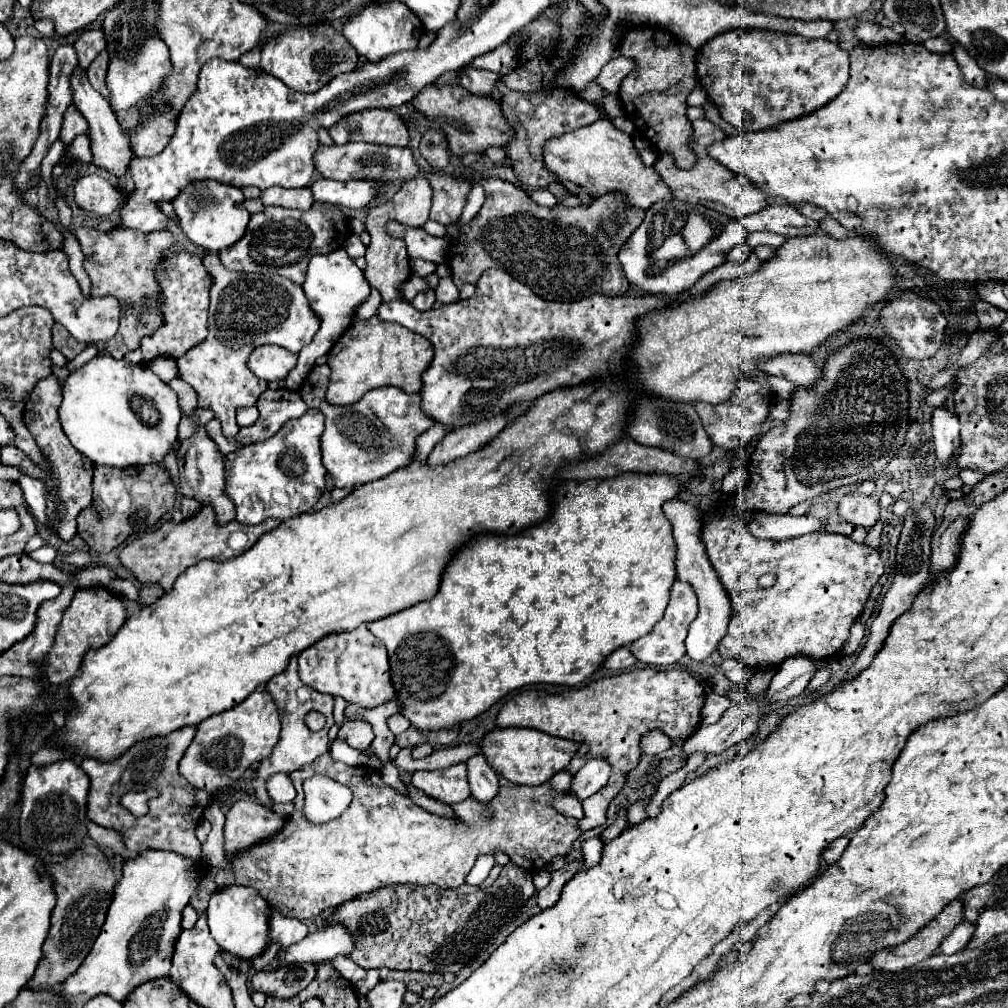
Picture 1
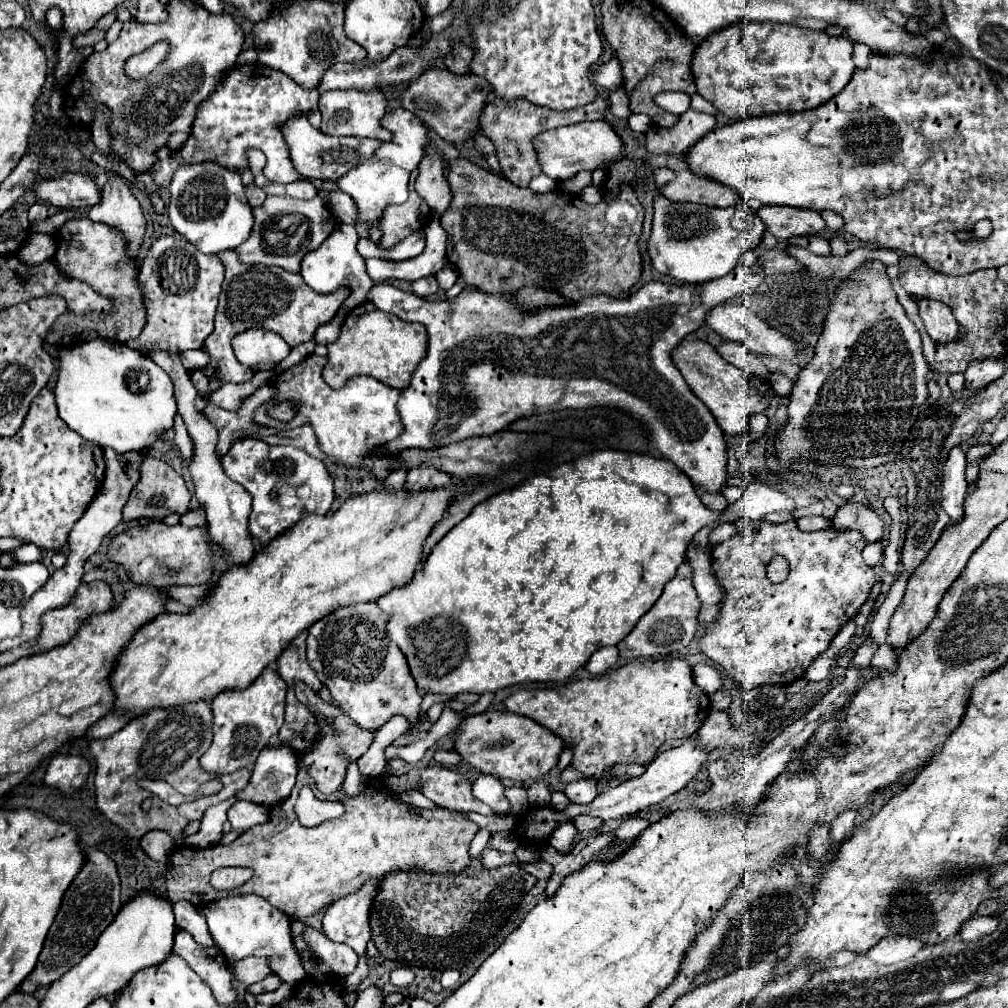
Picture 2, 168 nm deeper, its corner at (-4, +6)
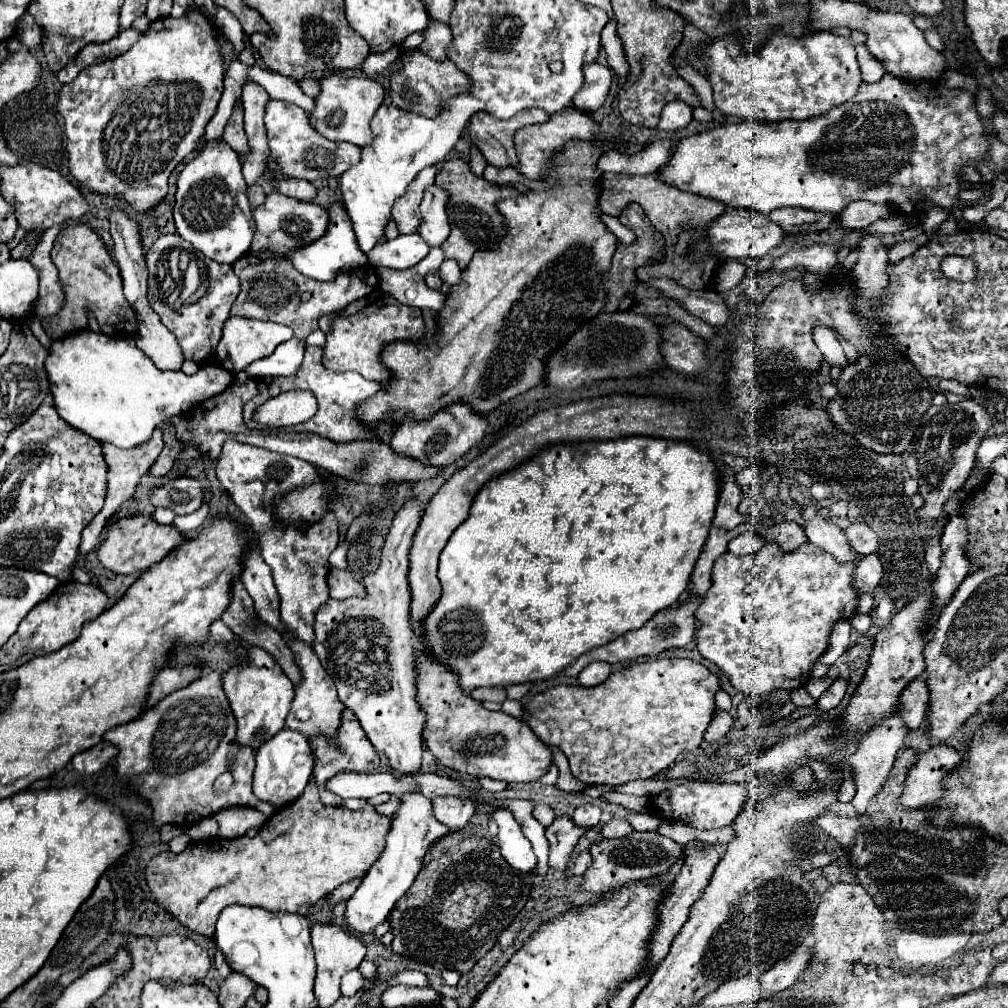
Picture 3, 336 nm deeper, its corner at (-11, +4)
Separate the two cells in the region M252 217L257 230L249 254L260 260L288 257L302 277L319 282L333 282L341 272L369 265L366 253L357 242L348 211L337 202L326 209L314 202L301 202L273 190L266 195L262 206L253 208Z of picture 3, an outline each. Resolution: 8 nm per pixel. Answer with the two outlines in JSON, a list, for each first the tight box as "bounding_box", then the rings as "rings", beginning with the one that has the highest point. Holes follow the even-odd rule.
[{"bounding_box":[249,190,329,260],"rings":[[[277,190],[266,195],[266,201],[262,206],[253,208],[252,217],[257,230],[252,239],[249,254],[260,260],[284,258],[290,252],[316,242],[326,233],[329,224],[328,209],[314,202],[301,202],[301,200],[284,196]]]},{"bounding_box":[287,202,369,282],"rings":[[[337,202],[329,205],[327,209],[329,212],[329,224],[322,238],[287,255],[302,277],[318,280],[319,282],[333,282],[341,272],[352,271],[369,265],[366,253],[360,249],[357,242],[352,227],[352,219],[349,218],[348,211],[344,209],[343,205],[338,205]]]}]

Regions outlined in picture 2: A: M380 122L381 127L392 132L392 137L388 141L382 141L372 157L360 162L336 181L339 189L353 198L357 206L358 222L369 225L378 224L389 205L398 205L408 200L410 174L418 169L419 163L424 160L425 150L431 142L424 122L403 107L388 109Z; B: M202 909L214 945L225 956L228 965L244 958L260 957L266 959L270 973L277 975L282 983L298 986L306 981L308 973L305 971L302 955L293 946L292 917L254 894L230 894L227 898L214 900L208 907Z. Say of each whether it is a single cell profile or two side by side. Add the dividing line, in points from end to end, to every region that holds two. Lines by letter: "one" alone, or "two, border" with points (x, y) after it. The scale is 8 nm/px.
A: one
B: one

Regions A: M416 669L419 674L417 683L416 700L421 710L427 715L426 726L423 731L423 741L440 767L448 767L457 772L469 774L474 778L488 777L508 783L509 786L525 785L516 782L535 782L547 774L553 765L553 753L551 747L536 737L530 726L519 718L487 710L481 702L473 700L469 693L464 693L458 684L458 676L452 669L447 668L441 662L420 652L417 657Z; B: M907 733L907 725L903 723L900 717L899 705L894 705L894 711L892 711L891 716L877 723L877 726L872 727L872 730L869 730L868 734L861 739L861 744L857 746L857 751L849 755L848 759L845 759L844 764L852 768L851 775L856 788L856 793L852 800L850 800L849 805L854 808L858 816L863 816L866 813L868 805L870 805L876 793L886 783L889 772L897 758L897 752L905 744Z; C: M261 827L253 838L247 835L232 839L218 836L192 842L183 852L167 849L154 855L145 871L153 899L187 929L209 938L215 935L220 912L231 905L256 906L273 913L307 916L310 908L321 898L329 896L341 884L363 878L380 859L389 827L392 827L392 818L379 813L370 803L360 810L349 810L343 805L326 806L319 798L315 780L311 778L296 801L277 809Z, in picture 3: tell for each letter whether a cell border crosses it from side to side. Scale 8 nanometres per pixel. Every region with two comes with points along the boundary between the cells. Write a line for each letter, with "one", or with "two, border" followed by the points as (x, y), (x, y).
A: one
B: one
C: one

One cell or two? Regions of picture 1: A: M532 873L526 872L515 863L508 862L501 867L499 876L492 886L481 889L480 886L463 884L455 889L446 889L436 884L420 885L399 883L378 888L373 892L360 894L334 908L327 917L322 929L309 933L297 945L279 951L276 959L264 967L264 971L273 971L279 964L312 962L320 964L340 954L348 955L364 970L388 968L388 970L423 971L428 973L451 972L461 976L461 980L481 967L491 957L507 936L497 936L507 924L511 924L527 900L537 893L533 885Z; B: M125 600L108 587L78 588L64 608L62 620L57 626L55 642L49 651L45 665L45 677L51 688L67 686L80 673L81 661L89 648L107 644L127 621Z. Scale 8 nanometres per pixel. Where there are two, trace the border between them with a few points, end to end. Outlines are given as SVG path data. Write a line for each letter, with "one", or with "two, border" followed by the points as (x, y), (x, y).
A: two, border (325, 926), (339, 923), (348, 931), (353, 945), (348, 955)
B: one

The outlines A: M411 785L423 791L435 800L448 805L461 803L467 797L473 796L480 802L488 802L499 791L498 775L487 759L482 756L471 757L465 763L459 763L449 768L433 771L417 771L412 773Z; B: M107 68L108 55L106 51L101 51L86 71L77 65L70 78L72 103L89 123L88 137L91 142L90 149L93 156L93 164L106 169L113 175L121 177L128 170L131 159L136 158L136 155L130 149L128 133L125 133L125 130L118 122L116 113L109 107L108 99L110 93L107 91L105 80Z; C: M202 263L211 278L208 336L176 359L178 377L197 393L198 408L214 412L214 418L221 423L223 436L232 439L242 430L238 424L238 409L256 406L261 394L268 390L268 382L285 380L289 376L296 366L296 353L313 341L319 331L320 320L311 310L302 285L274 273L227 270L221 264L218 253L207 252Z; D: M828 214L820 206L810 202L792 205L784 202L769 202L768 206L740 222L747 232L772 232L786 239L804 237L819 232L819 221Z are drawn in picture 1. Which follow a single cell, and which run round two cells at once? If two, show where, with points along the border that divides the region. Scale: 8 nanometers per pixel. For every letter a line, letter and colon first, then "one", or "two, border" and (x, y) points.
A: two, border (465, 763), (467, 779), (471, 795)
B: two, border (86, 71), (88, 82), (107, 99)
C: two, border (295, 353), (276, 344), (263, 344), (250, 354), (247, 360), (249, 369), (267, 382)
D: two, border (796, 205), (804, 215), (818, 221)

